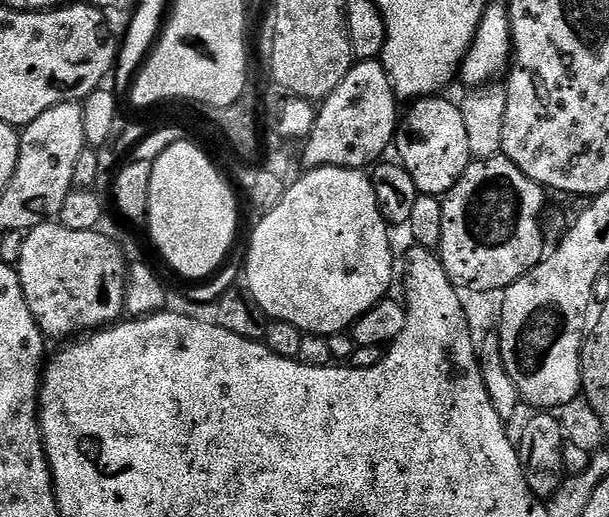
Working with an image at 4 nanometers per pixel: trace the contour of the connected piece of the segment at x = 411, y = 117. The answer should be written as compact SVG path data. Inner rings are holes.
M447 97L418 99L402 116L395 132L393 147L399 150L398 162L413 177L421 195L442 197L450 193L453 185L461 181L461 173L473 162L469 147L468 130L465 129L463 108L458 102L450 103Z

